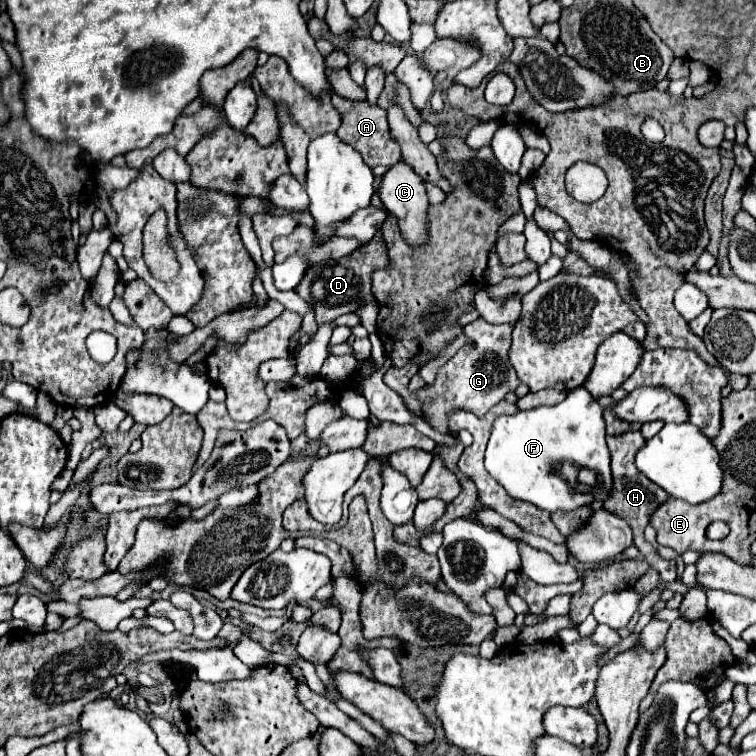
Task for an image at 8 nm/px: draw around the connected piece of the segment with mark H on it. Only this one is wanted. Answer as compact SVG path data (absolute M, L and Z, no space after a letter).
M629 431L629 433L623 433L623 435L615 435L615 437L609 435L607 437L607 445L609 445L609 451L611 451L613 489L611 489L611 493L609 493L609 497L607 497L607 501L603 505L605 505L605 509L609 509L611 513L617 513L619 517L623 517L631 525L631 529L633 529L633 543L641 551L643 559L651 567L655 567L659 571L661 581L671 583L671 581L675 581L675 561L665 561L657 553L657 549L643 535L645 527L651 521L651 513L655 509L659 509L659 505L663 505L663 501L669 499L669 495L659 485L655 485L653 481L649 481L647 477L643 477L643 473L639 473L639 469L635 467L635 453L645 445L645 439L643 439L643 435L639 431Z

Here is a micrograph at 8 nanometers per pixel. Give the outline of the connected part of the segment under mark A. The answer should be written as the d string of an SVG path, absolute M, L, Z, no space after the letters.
M333 95L331 97L335 109L339 109L341 117L343 117L343 123L341 127L337 129L337 137L351 145L353 149L357 149L363 157L363 161L369 165L369 167L377 167L377 165L385 165L385 167L391 167L399 161L401 157L401 149L399 149L399 143L391 137L389 133L389 125L387 125L387 111L377 107L377 105L367 105L367 101L359 103L359 101L349 101L349 99L343 99L339 95Z

